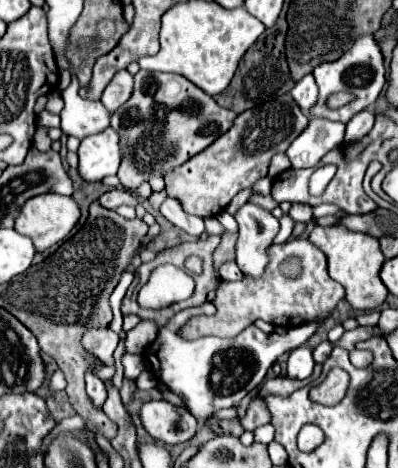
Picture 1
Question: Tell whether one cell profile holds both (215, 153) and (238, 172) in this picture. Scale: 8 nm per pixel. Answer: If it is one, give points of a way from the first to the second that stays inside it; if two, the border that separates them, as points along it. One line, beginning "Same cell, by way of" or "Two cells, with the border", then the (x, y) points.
Same cell, by way of (224, 167)

